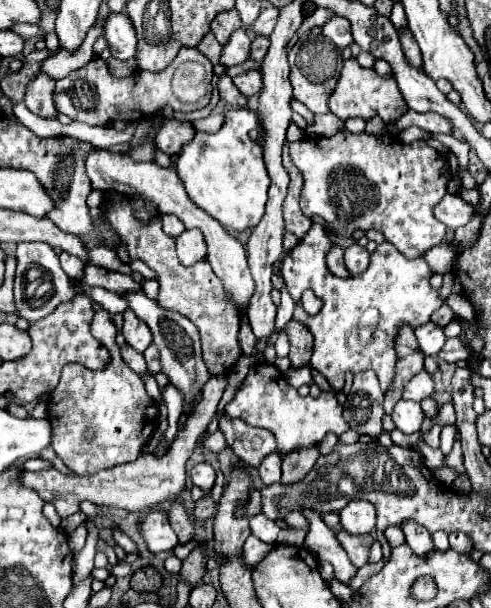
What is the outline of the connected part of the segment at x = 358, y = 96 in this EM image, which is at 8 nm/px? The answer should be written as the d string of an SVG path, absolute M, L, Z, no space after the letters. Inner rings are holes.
M356 60L344 62L342 76L336 84L336 90L330 96L328 108L340 120L348 120L348 118L356 118L356 116L370 120L374 116L380 116L384 122L390 122L390 120L394 122L394 120L398 120L398 116L402 116L402 112L408 110L406 102L402 100L402 94L398 92L398 84L394 84L394 78L382 78L374 70L362 68Z

